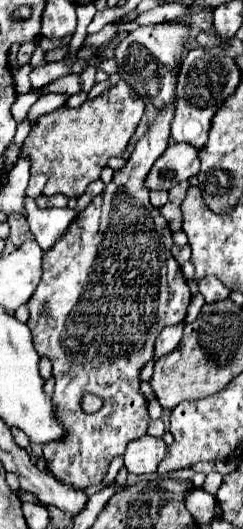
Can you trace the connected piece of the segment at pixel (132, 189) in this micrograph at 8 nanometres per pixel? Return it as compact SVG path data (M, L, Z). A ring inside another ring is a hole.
M175 98L169 108L155 116L145 136L137 142L125 168L117 170L113 180L105 186L101 194L101 212L99 196L95 196L91 204L71 222L65 236L57 240L49 252L45 252L43 278L33 292L31 302L27 302L31 312L27 324L33 332L35 350L39 356L47 356L53 362L53 402L57 416L67 430L63 442L43 446L43 458L47 460L47 470L59 482L73 488L85 490L87 486L99 484L105 478L111 460L117 454L123 454L131 440L145 436L151 420L147 416L145 398L139 390L139 372L149 360L153 360L153 342L159 332L169 324L183 322L191 300L181 268L169 264L171 232L167 230L167 222L159 210L149 204L149 190L143 186L149 168L169 146L169 124L173 120L173 112ZM87 392L103 400L103 408L97 414L85 414L81 410L81 396Z

